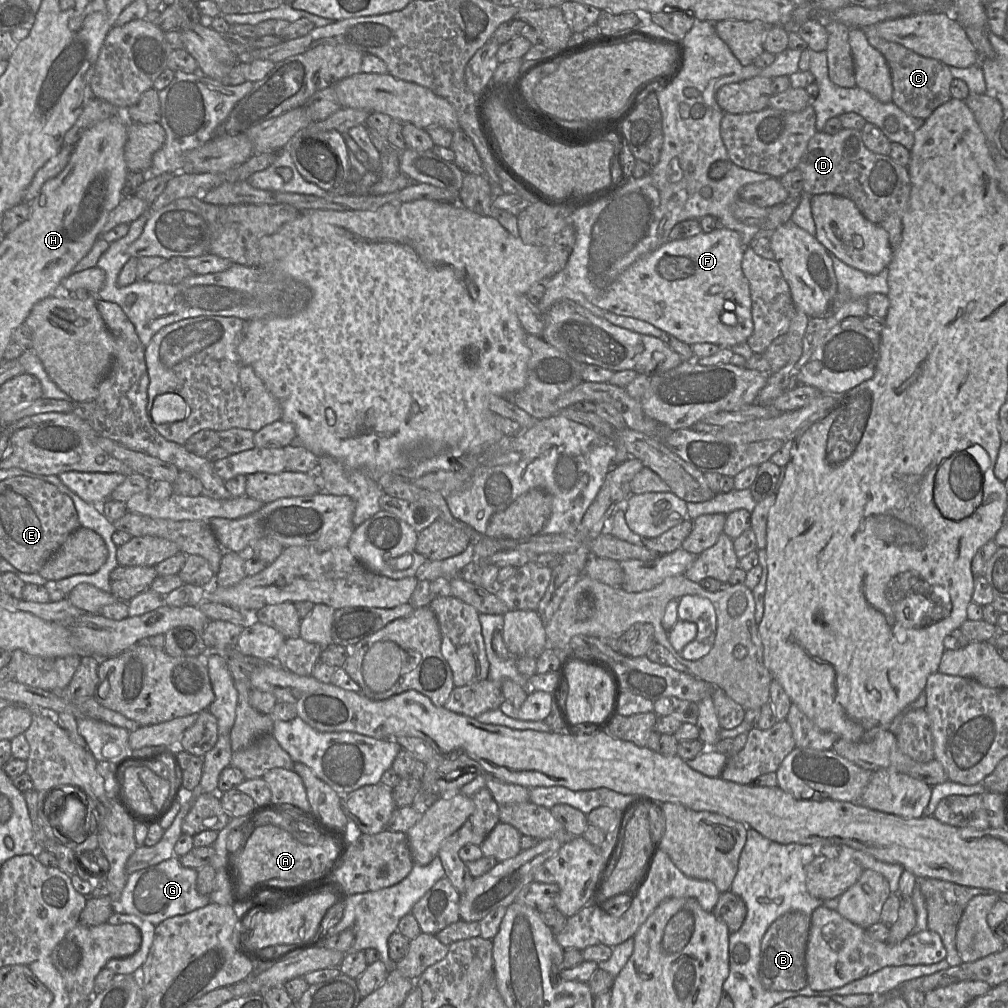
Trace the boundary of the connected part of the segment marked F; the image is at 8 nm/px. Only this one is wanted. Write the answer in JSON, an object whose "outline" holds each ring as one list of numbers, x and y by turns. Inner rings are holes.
{"outline":[[726,227,686,239,669,240,621,273,598,299,596,306,614,314,646,321,689,345,708,342,730,348,747,342,754,325,749,282,742,270,746,247,742,244,740,234],[724,311,731,311,736,315,735,325,726,325,721,321]]}

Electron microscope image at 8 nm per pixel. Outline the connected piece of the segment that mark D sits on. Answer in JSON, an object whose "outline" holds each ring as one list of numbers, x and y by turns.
{"outline":[[843,128,834,135,817,131,809,140,796,169,802,175,803,194,831,193,849,198,866,219,888,232,893,250,898,247,902,239,903,217,909,207,909,173,889,155,870,151,864,145,861,131]]}

